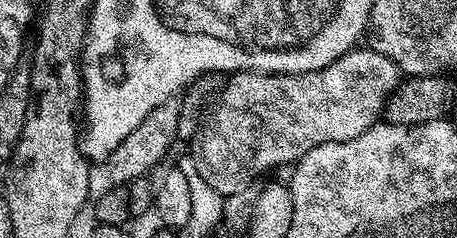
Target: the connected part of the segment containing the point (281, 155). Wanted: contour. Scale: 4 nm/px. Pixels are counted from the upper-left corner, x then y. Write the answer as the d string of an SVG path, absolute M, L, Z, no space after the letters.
M357 46L321 72L239 71L225 80L216 105L207 109L199 125L194 145L206 183L229 193L251 185L271 168L295 165L314 146L358 138L383 117L388 97L402 83L402 73L371 46Z

